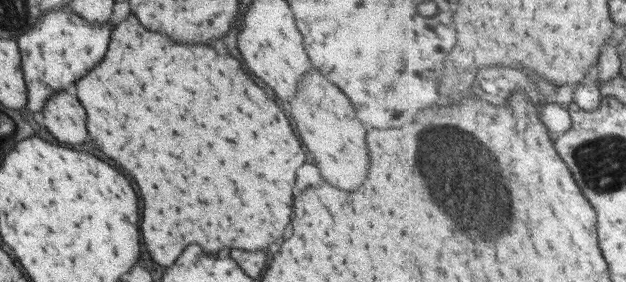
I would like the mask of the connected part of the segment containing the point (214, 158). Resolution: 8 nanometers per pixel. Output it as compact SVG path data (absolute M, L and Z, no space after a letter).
M128 16L124 22L120 22L112 34L110 44L104 54L104 60L96 64L90 72L86 72L76 84L76 98L80 100L82 108L86 110L86 130L96 142L94 146L114 162L118 162L134 180L134 184L140 188L142 196L142 222L140 222L140 236L144 250L148 256L160 264L168 266L176 260L176 256L184 250L186 244L196 242L204 248L204 252L216 252L220 248L242 248L242 250L258 250L266 244L274 242L286 224L290 222L290 198L294 188L294 172L304 162L304 152L300 150L300 144L296 136L292 134L288 120L282 116L280 108L264 96L264 92L242 72L240 64L230 58L228 54L216 54L210 46L204 44L176 44L170 42L166 36L158 32L148 32L142 28L132 16Z

